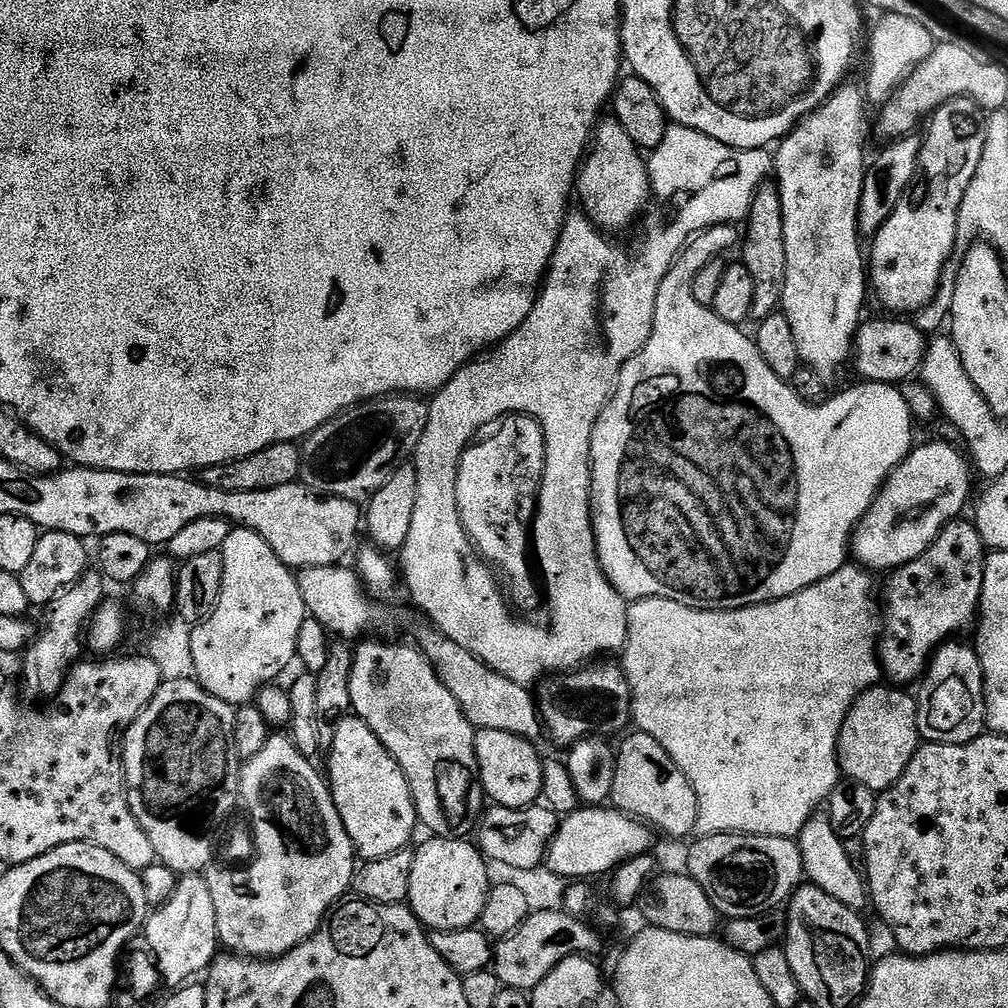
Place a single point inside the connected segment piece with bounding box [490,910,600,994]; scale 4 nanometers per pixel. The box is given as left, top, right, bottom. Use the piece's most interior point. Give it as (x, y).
(520, 961)

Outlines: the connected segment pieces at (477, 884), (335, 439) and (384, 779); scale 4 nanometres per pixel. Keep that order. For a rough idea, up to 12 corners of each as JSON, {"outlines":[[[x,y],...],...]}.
{"outlines":[[[428,838],[407,907],[425,929],[471,928],[486,861],[464,838]],[[382,396],[303,441],[311,492],[367,502],[415,457],[428,404]],[[341,719],[326,779],[357,857],[413,843],[408,779]]]}

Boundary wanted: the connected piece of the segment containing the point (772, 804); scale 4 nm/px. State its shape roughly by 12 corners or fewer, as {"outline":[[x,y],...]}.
{"outline":[[848,562],[725,612],[629,603],[630,720],[696,832],[799,837],[882,680]]}

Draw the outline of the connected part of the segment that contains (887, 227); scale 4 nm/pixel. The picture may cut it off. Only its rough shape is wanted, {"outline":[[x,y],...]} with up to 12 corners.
{"outline":[[971,96],[931,117],[916,179],[871,241],[892,314],[935,298],[988,144]]}

